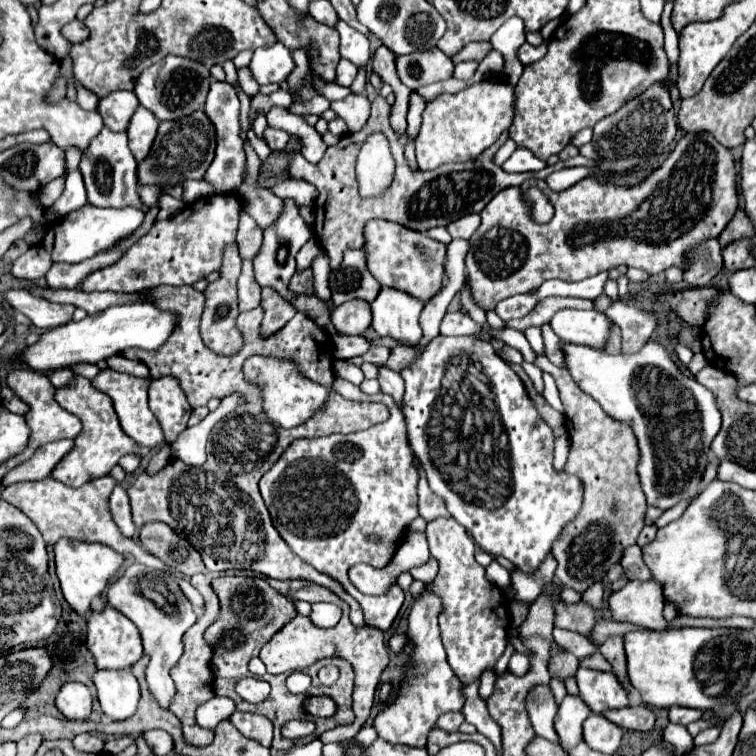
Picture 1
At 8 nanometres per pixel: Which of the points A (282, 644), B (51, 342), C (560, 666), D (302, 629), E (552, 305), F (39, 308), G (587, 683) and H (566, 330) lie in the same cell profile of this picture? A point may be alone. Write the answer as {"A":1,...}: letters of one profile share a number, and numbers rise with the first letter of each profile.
{"A":1,"B":2,"C":3,"D":1,"E":4,"F":5,"G":6,"H":7}

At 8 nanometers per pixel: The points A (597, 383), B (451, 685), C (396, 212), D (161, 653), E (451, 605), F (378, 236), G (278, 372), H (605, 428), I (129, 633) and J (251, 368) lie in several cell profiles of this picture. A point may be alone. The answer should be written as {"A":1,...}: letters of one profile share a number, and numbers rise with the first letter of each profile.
{"A":1,"B":2,"C":3,"D":4,"E":5,"F":6,"G":7,"H":8,"I":9,"J":7}

